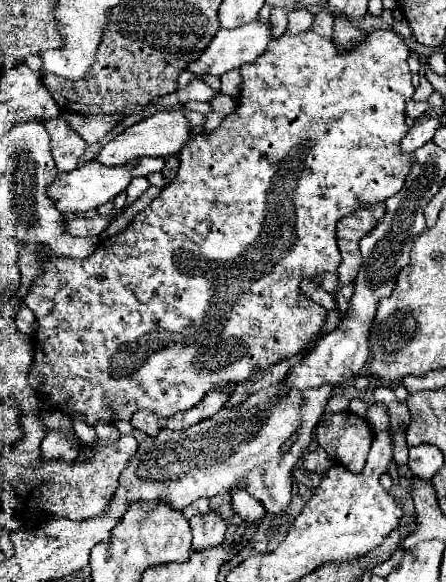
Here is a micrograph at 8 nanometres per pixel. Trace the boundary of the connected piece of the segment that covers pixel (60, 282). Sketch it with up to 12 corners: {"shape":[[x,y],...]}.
{"shape":[[285,33],[25,295],[29,385],[131,421],[295,355],[393,197],[409,47]]}

